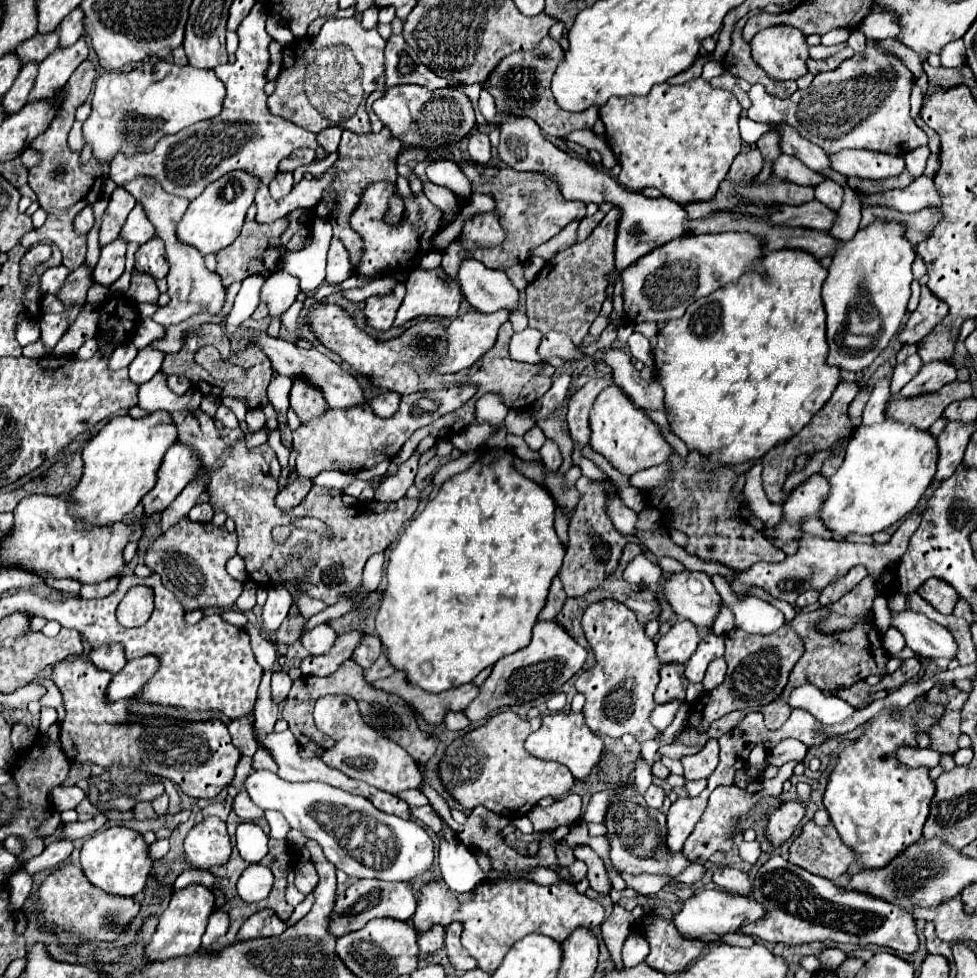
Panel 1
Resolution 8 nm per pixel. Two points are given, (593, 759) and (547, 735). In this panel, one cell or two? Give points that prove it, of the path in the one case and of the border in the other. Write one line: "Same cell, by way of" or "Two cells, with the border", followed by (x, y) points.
Same cell, by way of (560, 744)

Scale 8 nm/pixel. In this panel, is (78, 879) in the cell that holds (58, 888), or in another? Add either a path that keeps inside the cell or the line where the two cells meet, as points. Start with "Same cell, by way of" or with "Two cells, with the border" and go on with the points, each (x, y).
Same cell, by way of (68, 887)

